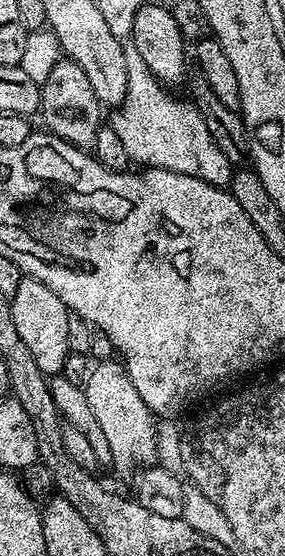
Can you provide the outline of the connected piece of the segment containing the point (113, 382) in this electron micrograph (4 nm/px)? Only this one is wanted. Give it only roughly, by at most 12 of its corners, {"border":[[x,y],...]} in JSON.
{"border":[[116,360],[84,386],[111,465],[131,474],[157,446],[156,418]]}

